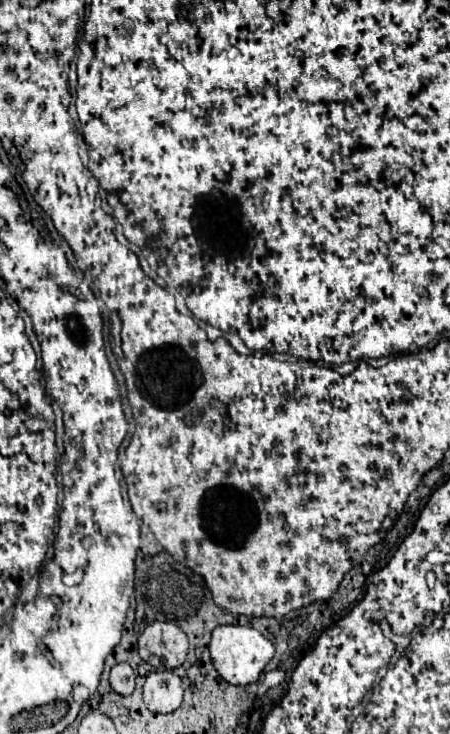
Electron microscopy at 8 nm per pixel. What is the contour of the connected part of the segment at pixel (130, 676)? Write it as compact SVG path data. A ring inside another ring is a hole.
M121 662L117 664L113 670L111 670L111 688L117 692L117 694L131 694L135 690L135 674L131 670L129 664Z

